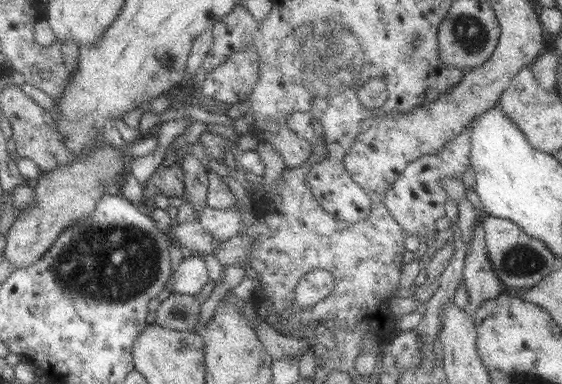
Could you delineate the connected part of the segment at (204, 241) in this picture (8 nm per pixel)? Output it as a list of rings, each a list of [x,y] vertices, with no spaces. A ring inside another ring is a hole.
[[[198,220],[181,223],[172,229],[181,247],[197,254],[214,255],[221,245],[222,240],[210,234]]]

